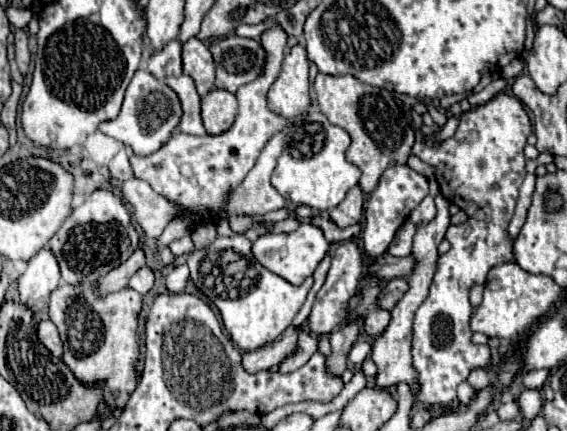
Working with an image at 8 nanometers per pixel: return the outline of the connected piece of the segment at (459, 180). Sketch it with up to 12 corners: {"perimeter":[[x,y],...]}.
{"perimeter":[[505,92],[411,154],[469,214],[413,322],[421,406],[457,402],[491,350],[469,290],[513,260],[531,120]]}

